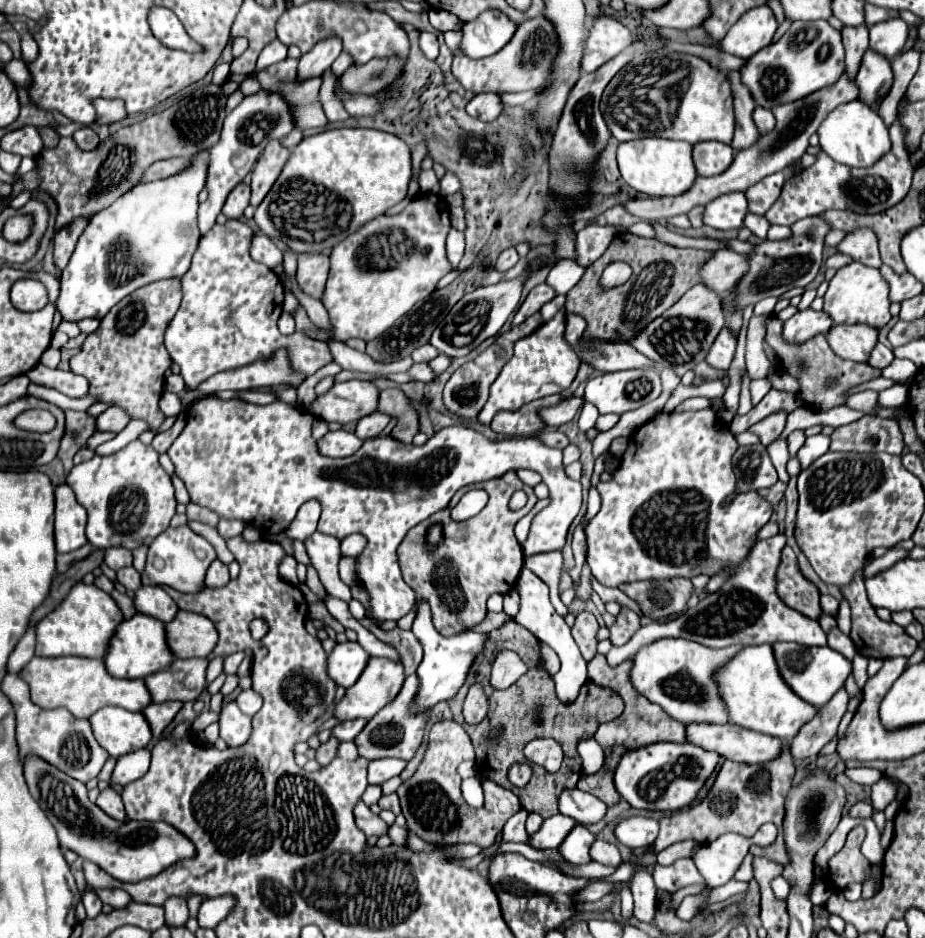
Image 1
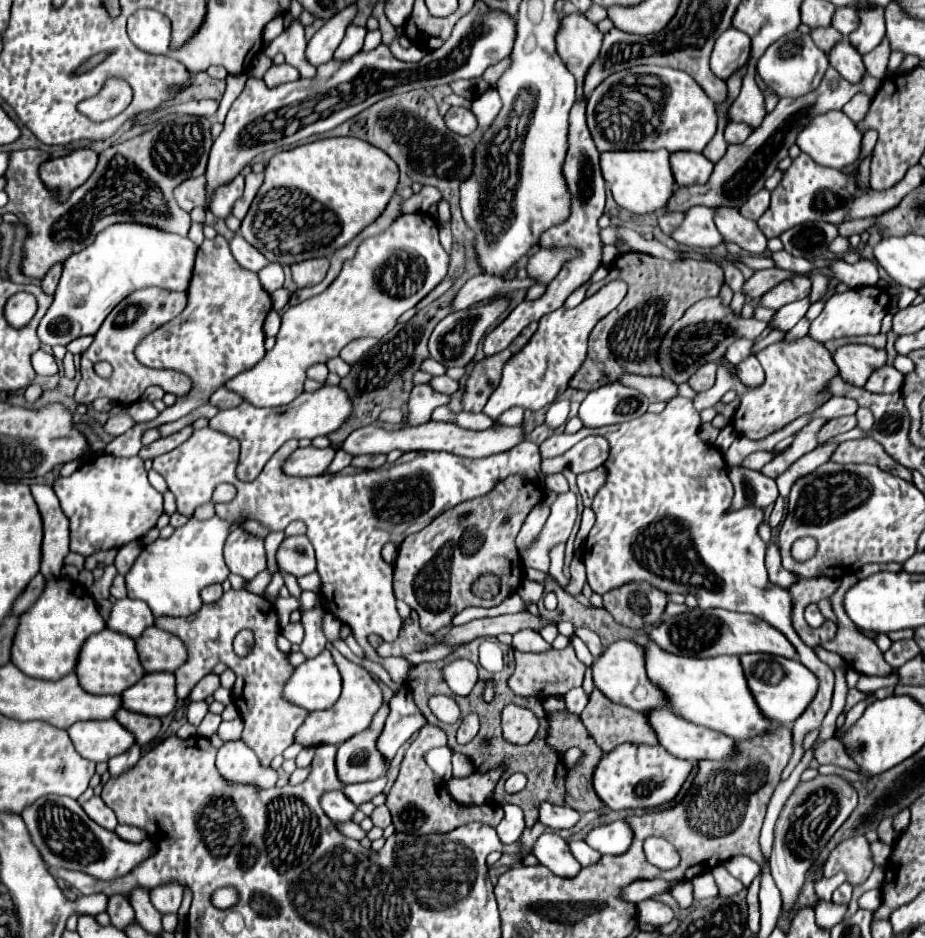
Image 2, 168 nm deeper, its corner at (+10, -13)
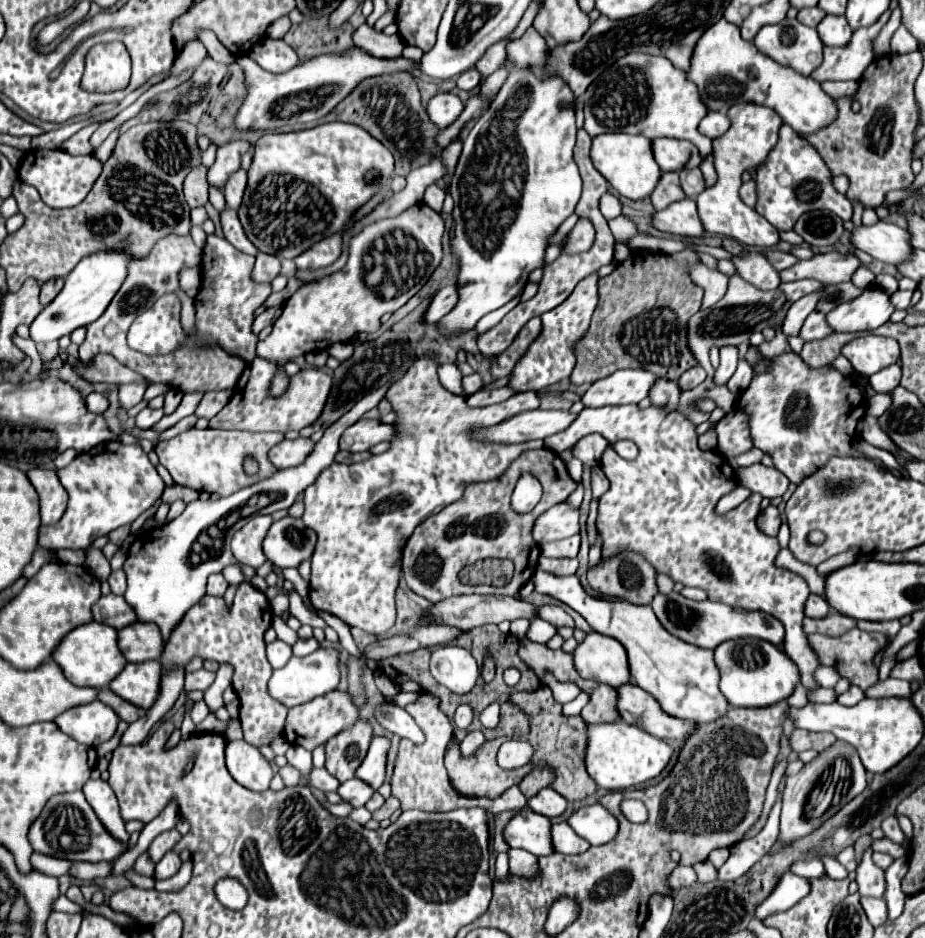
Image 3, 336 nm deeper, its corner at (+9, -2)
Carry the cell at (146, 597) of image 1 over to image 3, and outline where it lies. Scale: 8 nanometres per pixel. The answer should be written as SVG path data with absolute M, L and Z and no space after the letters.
M108 594L108 596L102 596L98 604L94 604L94 620L120 630L136 622L136 612L134 608L130 608L130 604L126 604L124 596Z

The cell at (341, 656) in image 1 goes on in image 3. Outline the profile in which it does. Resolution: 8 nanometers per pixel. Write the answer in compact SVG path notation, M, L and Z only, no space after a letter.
M328 646L328 648L318 648L316 652L312 652L304 658L292 656L284 668L274 670L274 674L268 682L268 692L272 698L276 698L284 706L292 708L296 704L310 702L316 696L322 696L330 690L336 690L338 684L340 684L340 650Z

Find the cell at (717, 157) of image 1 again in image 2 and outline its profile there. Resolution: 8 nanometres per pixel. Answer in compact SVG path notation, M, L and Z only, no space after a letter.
M677 151L669 157L671 171L677 185L689 185L689 183L705 183L713 171L713 163L705 159L701 153L691 151Z

